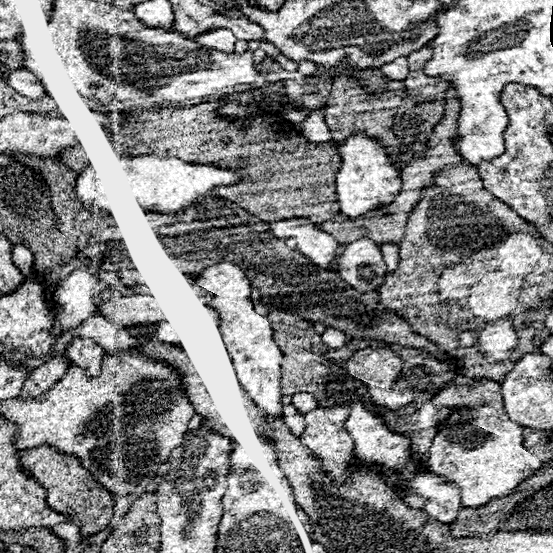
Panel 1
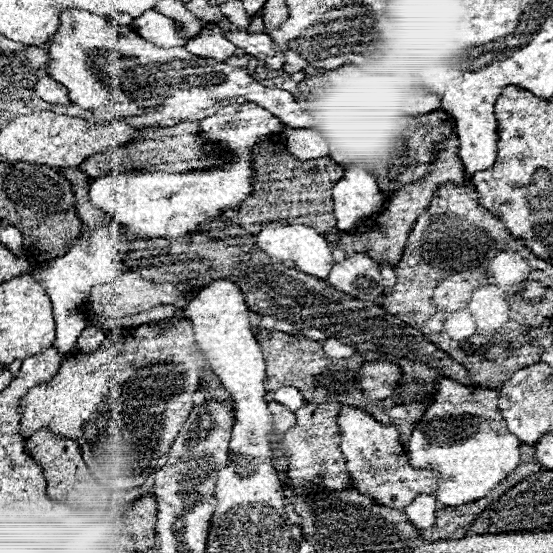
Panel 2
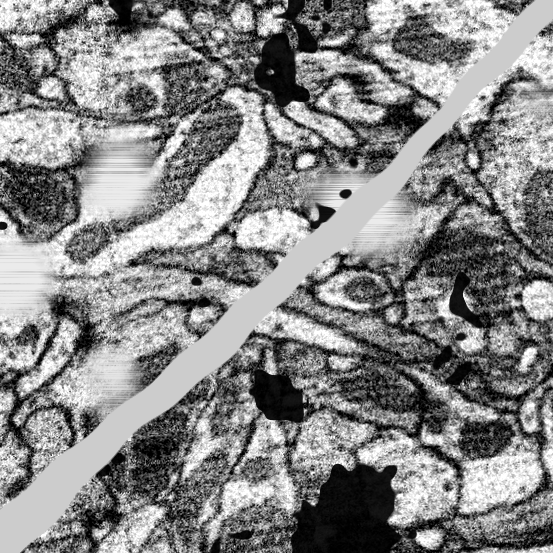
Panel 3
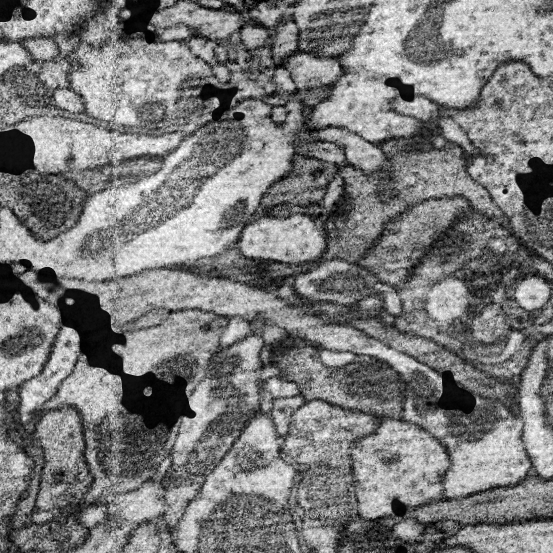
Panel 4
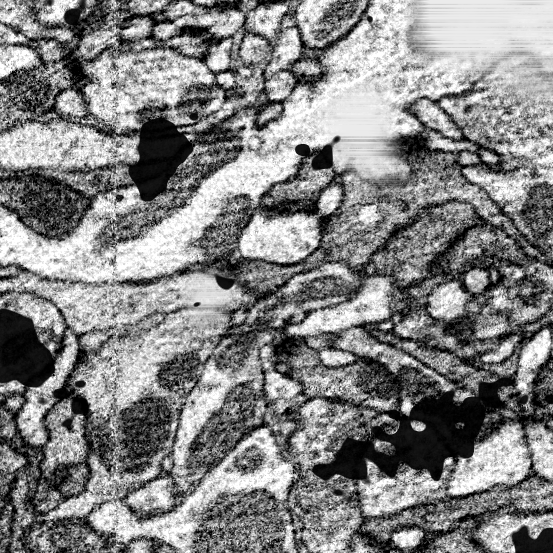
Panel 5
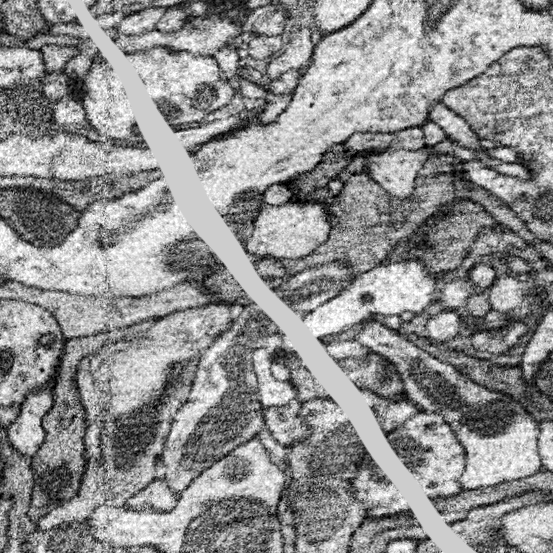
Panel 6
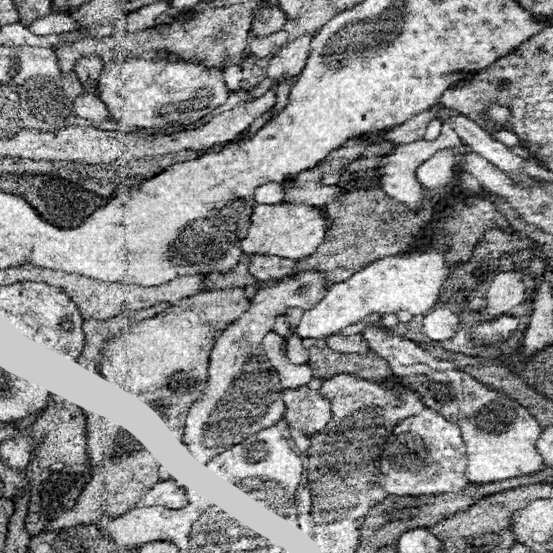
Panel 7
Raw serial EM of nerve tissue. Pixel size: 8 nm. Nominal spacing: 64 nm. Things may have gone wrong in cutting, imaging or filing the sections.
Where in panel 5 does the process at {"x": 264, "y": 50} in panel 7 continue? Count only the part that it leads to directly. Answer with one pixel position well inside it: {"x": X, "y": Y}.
{"x": 253, "y": 48}

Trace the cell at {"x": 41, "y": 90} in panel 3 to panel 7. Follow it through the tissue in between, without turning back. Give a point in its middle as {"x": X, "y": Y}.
{"x": 89, "y": 107}

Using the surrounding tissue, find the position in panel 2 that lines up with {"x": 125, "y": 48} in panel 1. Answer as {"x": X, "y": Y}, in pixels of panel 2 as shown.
{"x": 124, "y": 60}

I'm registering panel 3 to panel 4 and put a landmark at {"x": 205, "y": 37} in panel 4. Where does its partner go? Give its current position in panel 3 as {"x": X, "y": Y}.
{"x": 193, "y": 25}

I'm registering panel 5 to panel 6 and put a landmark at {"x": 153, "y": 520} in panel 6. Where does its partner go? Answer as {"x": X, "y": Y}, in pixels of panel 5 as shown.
{"x": 165, "y": 512}

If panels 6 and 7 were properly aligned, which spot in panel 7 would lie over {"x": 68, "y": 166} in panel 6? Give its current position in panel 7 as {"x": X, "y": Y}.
{"x": 85, "y": 151}

